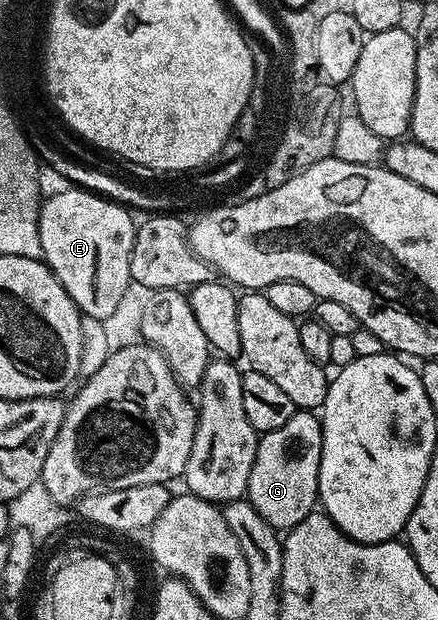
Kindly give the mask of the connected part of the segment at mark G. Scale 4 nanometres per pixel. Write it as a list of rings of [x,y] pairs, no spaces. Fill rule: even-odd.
[[[295,411],[283,427],[260,434],[247,499],[278,531],[295,528],[318,508],[319,463],[321,462],[321,419],[313,411]]]

